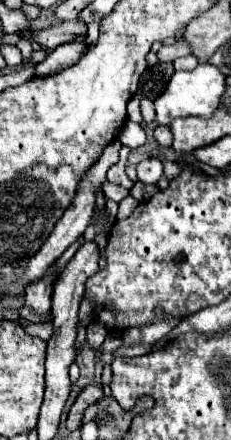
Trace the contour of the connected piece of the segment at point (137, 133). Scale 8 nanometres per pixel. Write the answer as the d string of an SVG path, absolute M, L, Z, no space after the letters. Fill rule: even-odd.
M126 121L124 127L122 127L122 131L120 131L120 143L122 145L128 145L130 149L136 149L136 147L144 145L144 141L146 141L144 129L138 123Z

